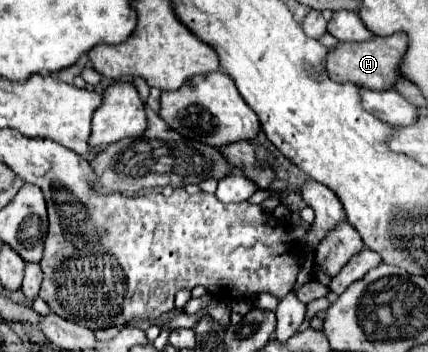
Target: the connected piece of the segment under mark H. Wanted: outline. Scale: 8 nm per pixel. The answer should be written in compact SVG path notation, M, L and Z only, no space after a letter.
M395 33L391 37L371 37L369 41L363 43L337 43L337 47L333 47L327 53L323 65L333 81L349 81L361 87L373 87L375 91L393 89L393 83L399 79L397 65L405 55L405 49L407 49L405 33Z

